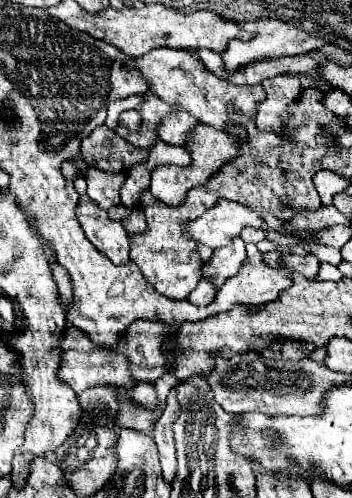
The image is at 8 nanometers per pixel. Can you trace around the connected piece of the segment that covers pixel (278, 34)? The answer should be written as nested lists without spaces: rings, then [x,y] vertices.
[[[259,18],[253,22],[245,22],[243,24],[245,30],[253,32],[253,40],[249,42],[241,42],[241,40],[233,40],[227,46],[227,52],[223,54],[223,62],[227,66],[227,70],[237,70],[243,64],[261,60],[261,58],[275,58],[275,56],[293,56],[293,54],[307,54],[311,50],[323,48],[327,42],[323,38],[315,38],[305,34],[305,30],[291,26],[283,20],[273,20],[273,18]]]

